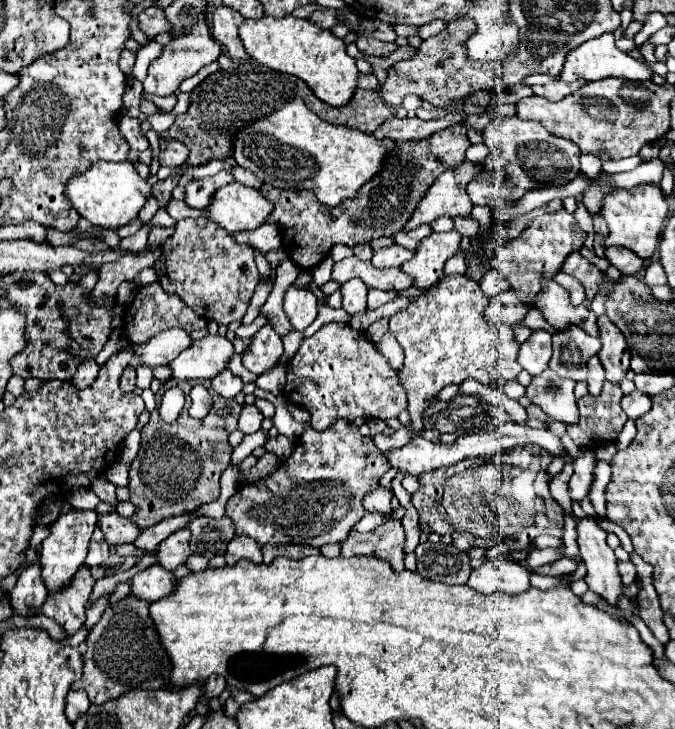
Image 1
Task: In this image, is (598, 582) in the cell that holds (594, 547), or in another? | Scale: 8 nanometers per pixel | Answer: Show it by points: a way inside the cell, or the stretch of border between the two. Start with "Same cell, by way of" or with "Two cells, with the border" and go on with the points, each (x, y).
Same cell, by way of (601, 565)

